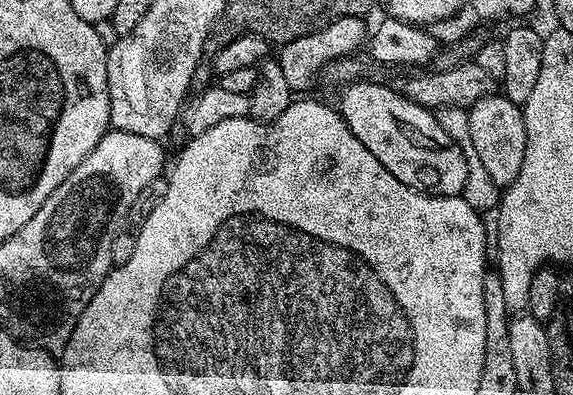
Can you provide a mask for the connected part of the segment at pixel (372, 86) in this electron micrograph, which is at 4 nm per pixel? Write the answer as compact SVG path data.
M355 79L345 86L342 93L342 105L340 112L342 118L348 123L352 135L400 179L408 187L415 189L417 193L429 193L431 197L457 197L462 192L464 181L468 174L468 163L465 162L465 154L462 153L456 142L448 137L447 132L437 122L435 114L429 109L412 103L406 97L405 92L389 89L378 81L362 81Z

